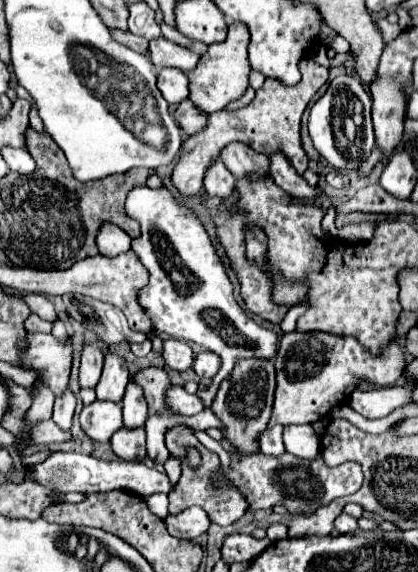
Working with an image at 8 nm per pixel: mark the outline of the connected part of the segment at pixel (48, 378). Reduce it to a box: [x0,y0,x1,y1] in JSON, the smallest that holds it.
[19,333,73,397]

